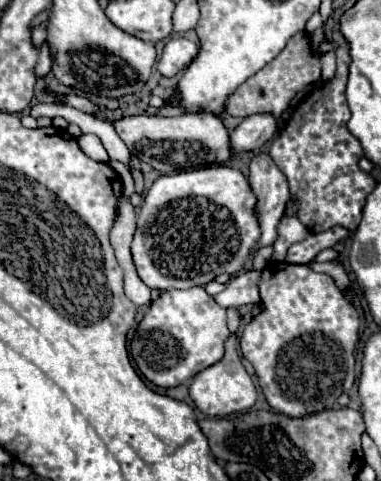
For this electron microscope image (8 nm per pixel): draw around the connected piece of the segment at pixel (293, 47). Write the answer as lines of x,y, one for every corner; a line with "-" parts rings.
297,33
271,63
267,63
261,71
257,71
253,77
237,87
237,91
227,99
227,113
233,117
247,117
257,113
269,113
279,117
289,107
289,101
307,85
317,83
319,77
321,61
313,55
311,43
305,33

